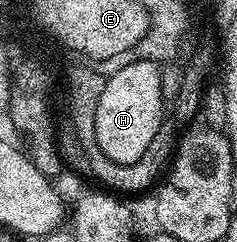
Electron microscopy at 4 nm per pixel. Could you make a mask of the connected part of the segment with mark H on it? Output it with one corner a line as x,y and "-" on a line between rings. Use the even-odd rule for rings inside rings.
136,59
107,77
96,111
98,152
113,163
137,163
145,155
145,147
153,143
159,124
165,120
165,102
160,66
153,61

